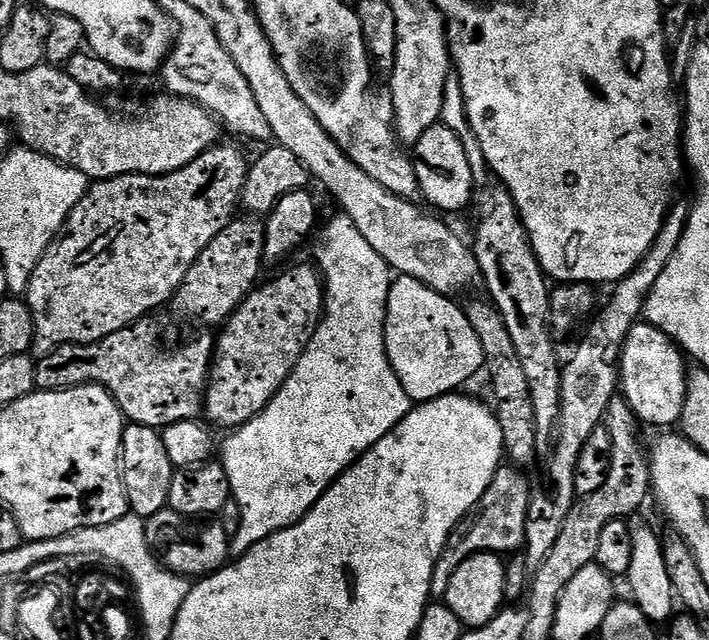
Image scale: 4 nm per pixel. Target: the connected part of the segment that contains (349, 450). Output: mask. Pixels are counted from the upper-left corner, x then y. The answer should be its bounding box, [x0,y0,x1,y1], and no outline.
[218,214,414,554]

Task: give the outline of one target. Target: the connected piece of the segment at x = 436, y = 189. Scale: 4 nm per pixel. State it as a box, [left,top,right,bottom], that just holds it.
[412,122,474,212]

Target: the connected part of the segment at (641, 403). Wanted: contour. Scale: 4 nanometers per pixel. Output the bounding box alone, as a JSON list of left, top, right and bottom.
[619,322,688,430]

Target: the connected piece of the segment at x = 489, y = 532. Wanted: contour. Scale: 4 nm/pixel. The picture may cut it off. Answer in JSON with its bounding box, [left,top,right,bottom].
[431,464,532,596]

